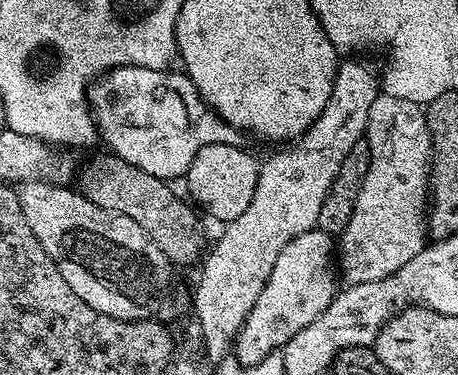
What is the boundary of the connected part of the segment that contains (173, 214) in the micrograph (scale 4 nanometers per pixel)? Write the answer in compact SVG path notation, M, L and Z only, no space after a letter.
M111 153L92 160L80 175L79 192L106 212L132 219L174 264L190 265L200 255L202 237L198 217L167 185L163 178L148 175Z

